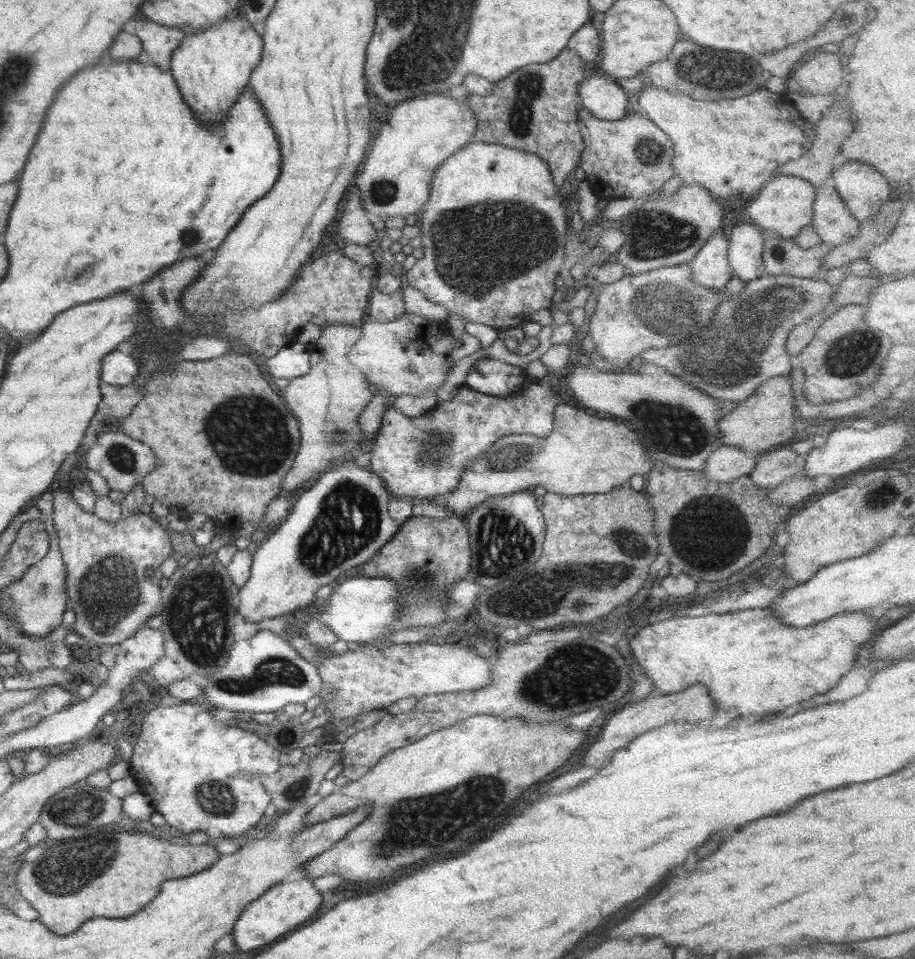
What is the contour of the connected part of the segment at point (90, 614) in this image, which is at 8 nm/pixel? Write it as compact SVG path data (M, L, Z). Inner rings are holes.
M56 491L53 492L52 518L66 566L68 608L76 614L72 630L89 641L90 646L116 647L135 636L135 632L145 626L152 616L162 612L164 590L159 585L163 578L161 566L171 556L173 548L165 526L157 521L156 516L138 513L122 516L116 522L106 522L92 512L86 512L71 493ZM150 568L154 572L152 578L146 577L146 570Z

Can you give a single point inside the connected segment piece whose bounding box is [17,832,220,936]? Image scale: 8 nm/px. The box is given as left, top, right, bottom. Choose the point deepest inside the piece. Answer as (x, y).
(117, 873)

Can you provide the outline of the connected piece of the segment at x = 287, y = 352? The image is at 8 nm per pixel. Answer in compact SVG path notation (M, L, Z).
M295 341L268 358L266 366L275 379L296 379L305 376L311 370L310 353L306 344Z

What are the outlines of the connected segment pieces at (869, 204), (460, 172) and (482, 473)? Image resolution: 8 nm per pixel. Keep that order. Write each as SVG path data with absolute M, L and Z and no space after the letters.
M842 160L841 162L844 164L834 170L829 185L843 198L844 204L854 218L863 223L874 216L880 210L880 206L888 200L888 196L890 196L888 182L880 172L876 172L874 168L870 168L864 162L854 162L854 160L848 160L848 162Z
M470 141L434 173L429 199L419 220L424 257L407 272L403 285L420 290L430 302L445 306L448 315L459 314L465 323L476 322L502 330L529 322L533 312L550 308L557 290L554 280L564 264L568 222L560 195L542 157L501 144Z
M556 406L554 426L545 437L510 434L499 438L486 452L471 460L462 473L456 492L440 499L451 513L461 514L474 504L496 495L544 486L547 492L564 496L604 494L628 482L634 475L646 476L653 458L638 444L637 432L616 420L588 416L572 406Z

